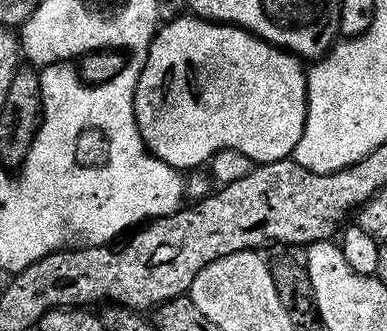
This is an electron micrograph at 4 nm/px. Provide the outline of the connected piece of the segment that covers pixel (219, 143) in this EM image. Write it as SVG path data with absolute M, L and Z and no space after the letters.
M182 16L173 21L166 21L158 29L153 38L153 43L149 45L149 53L144 59L145 67L139 71L139 77L135 87L134 96L135 116L137 117L137 127L141 133L141 139L149 147L149 152L159 160L163 160L167 165L175 170L188 172L196 166L203 167L212 162L217 153L224 150L234 150L247 156L254 164L264 164L266 162L284 162L292 159L296 150L302 149L301 141L303 132L309 116L309 75L307 66L297 55L289 53L288 50L281 50L278 46L272 46L269 42L264 42L256 34L249 30L242 30L240 26L226 26L219 22L210 22L204 18L196 16Z

